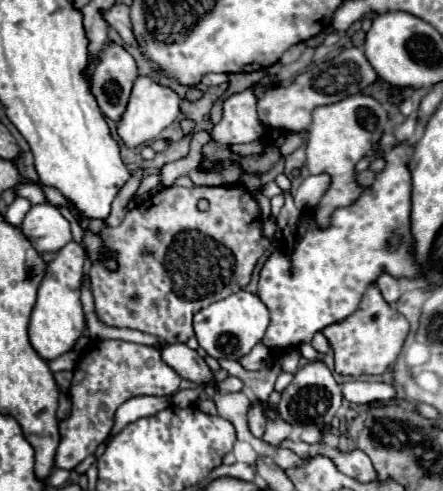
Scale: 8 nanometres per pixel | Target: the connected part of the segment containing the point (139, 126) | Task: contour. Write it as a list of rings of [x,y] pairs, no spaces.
[[[138,76],[138,80],[134,82],[134,88],[132,88],[128,108],[122,116],[122,120],[118,122],[118,134],[128,148],[134,148],[148,140],[158,138],[158,134],[164,128],[168,128],[178,116],[180,116],[180,96],[172,88],[160,86],[158,82],[154,82],[148,76]]]

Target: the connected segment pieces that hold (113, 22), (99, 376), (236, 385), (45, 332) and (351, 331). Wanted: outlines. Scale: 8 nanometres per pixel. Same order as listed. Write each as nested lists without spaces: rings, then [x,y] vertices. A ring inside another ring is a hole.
[[[114,4],[108,12],[104,12],[106,22],[120,34],[120,38],[124,40],[124,44],[138,48],[134,32],[132,32],[132,24],[130,24],[130,8],[124,4]]]
[[[98,340],[94,346],[78,360],[73,371],[70,400],[72,414],[60,422],[60,446],[58,456],[54,458],[56,468],[72,470],[88,454],[94,454],[96,448],[106,440],[114,426],[114,414],[118,406],[134,396],[172,396],[178,392],[182,378],[176,370],[164,364],[160,350],[124,342],[124,340]]]
[[[228,376],[226,380],[222,380],[222,382],[218,384],[218,390],[224,390],[224,392],[240,392],[242,388],[244,388],[242,380],[238,380],[238,378],[234,376]]]
[[[68,242],[58,256],[48,264],[48,274],[38,290],[38,302],[30,318],[30,344],[46,362],[58,358],[60,354],[74,348],[76,340],[86,328],[86,318],[80,302],[80,280],[84,268],[84,248],[78,242]]]
[[[372,282],[368,284],[362,302],[356,312],[352,312],[346,320],[330,324],[322,330],[328,342],[334,348],[334,370],[344,376],[358,374],[382,374],[386,372],[400,354],[400,348],[408,336],[408,320],[396,312],[380,294],[380,288]]]

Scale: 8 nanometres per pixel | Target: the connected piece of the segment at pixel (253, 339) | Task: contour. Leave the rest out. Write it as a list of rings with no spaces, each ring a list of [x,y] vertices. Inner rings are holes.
[[[240,290],[220,302],[214,302],[194,316],[194,332],[198,344],[208,352],[208,356],[216,360],[222,358],[240,360],[242,356],[246,356],[264,338],[268,324],[270,324],[268,308],[256,294],[250,294],[246,290]]]

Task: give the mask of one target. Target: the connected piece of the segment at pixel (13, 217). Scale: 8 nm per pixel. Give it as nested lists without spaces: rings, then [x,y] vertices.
[[[16,198],[10,206],[8,206],[8,212],[6,212],[6,220],[10,222],[10,224],[14,224],[14,226],[20,226],[22,224],[22,220],[24,220],[24,216],[26,216],[26,212],[32,208],[32,204],[30,204],[30,200],[26,200],[26,198]]]

